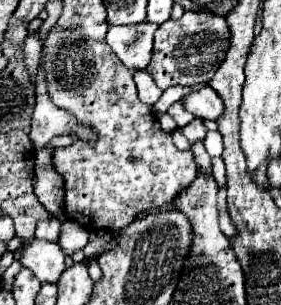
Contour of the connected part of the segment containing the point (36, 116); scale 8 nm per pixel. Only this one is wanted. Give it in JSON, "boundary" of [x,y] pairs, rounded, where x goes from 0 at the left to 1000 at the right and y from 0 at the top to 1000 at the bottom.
{"boundary":[[[146,167],[146,193],[139,203],[139,246],[132,246],[132,285],[125,285],[125,305],[132,305],[132,344],[125,344],[125,364],[110,377],[110,436],[103,436],[103,456],[117,469],[125,489],[146,489],[167,475],[167,462],[181,462],[189,449],[203,443],[267,443],[281,456],[302,456],[302,462],[331,462],[331,436],[317,423],[288,423],[274,430],[267,416],[267,384],[210,351],[196,351],[167,311],[167,285],[160,285],[160,246],[153,246],[149,216],[153,170]]]}

